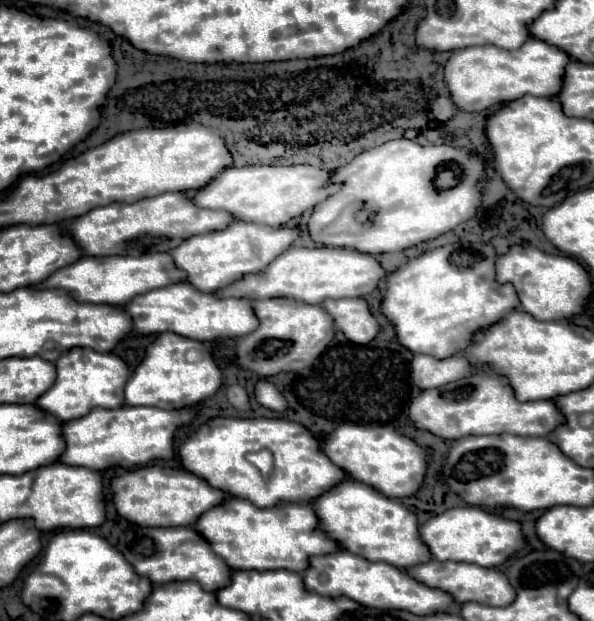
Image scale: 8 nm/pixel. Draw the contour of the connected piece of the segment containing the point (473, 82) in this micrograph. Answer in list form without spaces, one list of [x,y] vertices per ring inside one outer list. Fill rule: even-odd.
[[[531,37],[517,51],[505,51],[495,45],[467,47],[455,51],[447,61],[445,83],[457,107],[461,107],[463,111],[483,111],[491,105],[515,101],[523,95],[555,97],[561,91],[565,65],[569,61],[571,57],[563,49],[535,37]]]

